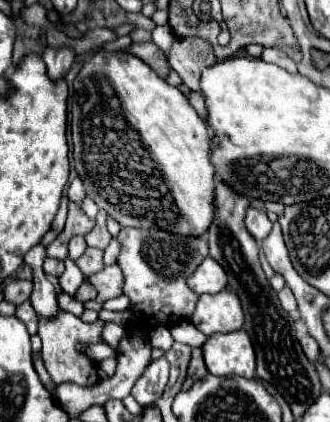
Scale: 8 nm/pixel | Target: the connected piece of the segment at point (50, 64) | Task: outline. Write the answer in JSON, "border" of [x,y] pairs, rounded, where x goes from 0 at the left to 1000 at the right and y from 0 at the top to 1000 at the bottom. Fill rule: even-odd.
{"border":[[[142,109],[136,123],[130,123],[130,147],[136,147],[136,156],[142,156],[142,175],[148,175],[161,190],[191,185],[191,180],[209,171],[227,133],[233,133],[227,118],[209,114],[209,109],[185,109],[185,114]]]}

